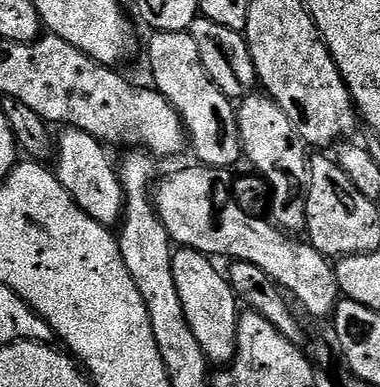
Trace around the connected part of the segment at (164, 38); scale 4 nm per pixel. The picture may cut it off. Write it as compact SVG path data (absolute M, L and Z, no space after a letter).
M154 31L149 35L151 37L150 42L146 45L146 57L150 60L150 73L154 76L153 88L162 93L164 99L168 99L168 103L172 103L172 107L180 115L182 125L186 128L189 152L194 152L198 156L197 160L207 169L229 170L230 165L236 164L238 160L241 162L244 157L242 140L238 134L238 114L235 102L226 97L224 91L220 91L220 87L212 83L208 71L204 71L204 63L200 63L200 51L196 47L196 39L192 39L188 31L184 33Z

